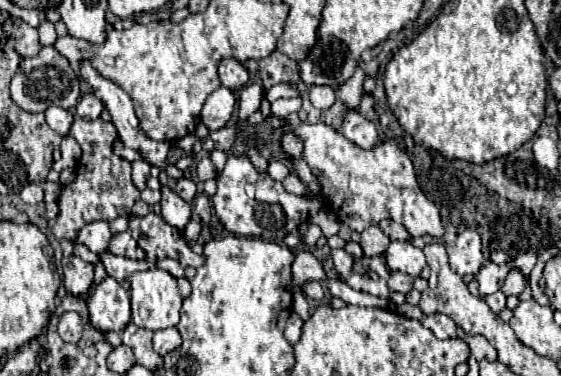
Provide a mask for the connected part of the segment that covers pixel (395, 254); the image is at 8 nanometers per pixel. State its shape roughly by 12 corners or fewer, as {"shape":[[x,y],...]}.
{"shape":[[391,242],[387,264],[413,278],[427,266],[423,250]]}

